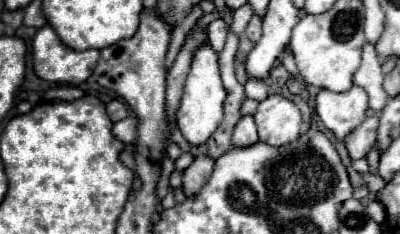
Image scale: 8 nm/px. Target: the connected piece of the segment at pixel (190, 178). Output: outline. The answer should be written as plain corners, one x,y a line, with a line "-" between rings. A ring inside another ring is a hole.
207,155
205,157
195,157
195,161
183,173
183,193
185,193
185,197
191,197
191,195
199,193
199,189
211,177
213,165
215,165
215,161

